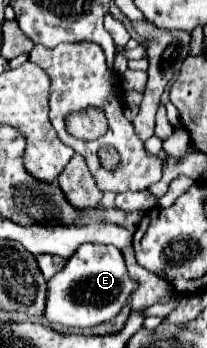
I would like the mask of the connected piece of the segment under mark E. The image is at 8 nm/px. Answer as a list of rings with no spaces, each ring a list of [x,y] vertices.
[[[81,244],[65,268],[49,280],[49,302],[45,308],[45,318],[51,324],[69,328],[93,328],[115,318],[135,290],[137,282],[129,278],[123,254],[115,246]]]

